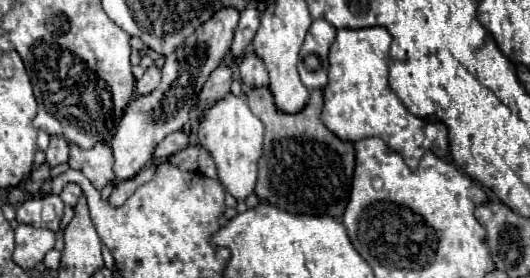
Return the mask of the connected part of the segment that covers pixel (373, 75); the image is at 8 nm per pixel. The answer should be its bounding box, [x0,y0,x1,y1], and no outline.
[322,27,448,171]

